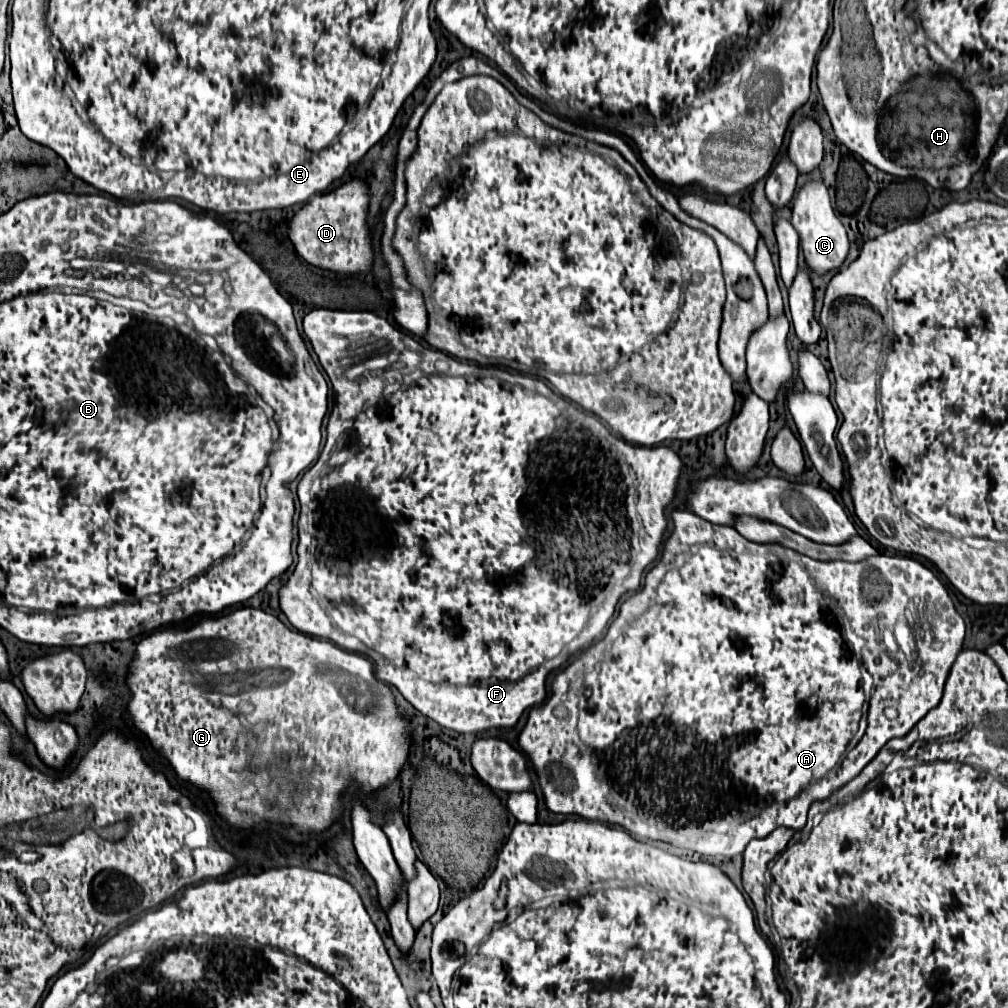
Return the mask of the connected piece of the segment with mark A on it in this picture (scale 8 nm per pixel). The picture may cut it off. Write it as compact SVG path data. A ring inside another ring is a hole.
M674 512L672 520L674 520L674 530L664 544L660 559L646 574L642 590L621 604L617 618L609 626L606 636L599 641L600 654L604 656L604 662L600 662L592 672L588 672L588 676L583 681L578 678L576 684L572 684L570 688L564 674L566 668L559 671L552 682L550 699L532 708L532 712L528 714L526 726L520 733L520 746L536 768L538 782L544 792L548 810L568 816L577 814L579 819L620 826L628 830L634 839L643 840L643 842L660 840L678 848L694 850L698 854L732 858L742 854L750 840L766 838L772 830L780 826L800 830L806 824L806 814L810 804L826 798L830 792L846 784L846 778L838 778L838 774L834 774L834 782L822 782L822 778L832 776L828 772L834 768L836 760L838 762L842 760L850 740L858 732L858 722L862 718L864 704L860 667L863 666L872 674L874 688L870 696L866 734L856 744L856 748L846 754L846 758L854 758L854 762L858 762L858 770L866 766L866 756L872 760L888 740L906 736L908 730L918 720L922 720L930 712L930 708L934 708L940 702L944 680L948 678L950 666L954 664L956 656L962 650L966 626L962 616L956 612L952 604L947 585L916 558L882 554L882 556L866 558L862 562L842 562L842 560L820 562L804 554L798 554L794 550L786 550L782 546L748 542L734 528L710 524L708 520L698 518L692 512ZM566 690L570 690L570 694L576 698L576 702L572 702L570 706L564 704L568 694Z

